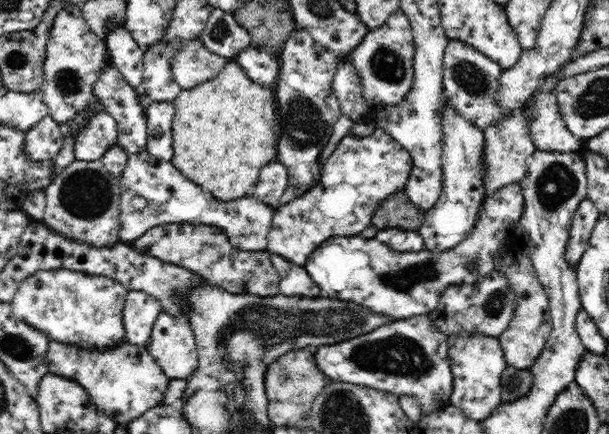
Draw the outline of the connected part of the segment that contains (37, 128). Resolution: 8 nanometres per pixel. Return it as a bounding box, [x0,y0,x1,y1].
[24,114,64,161]

